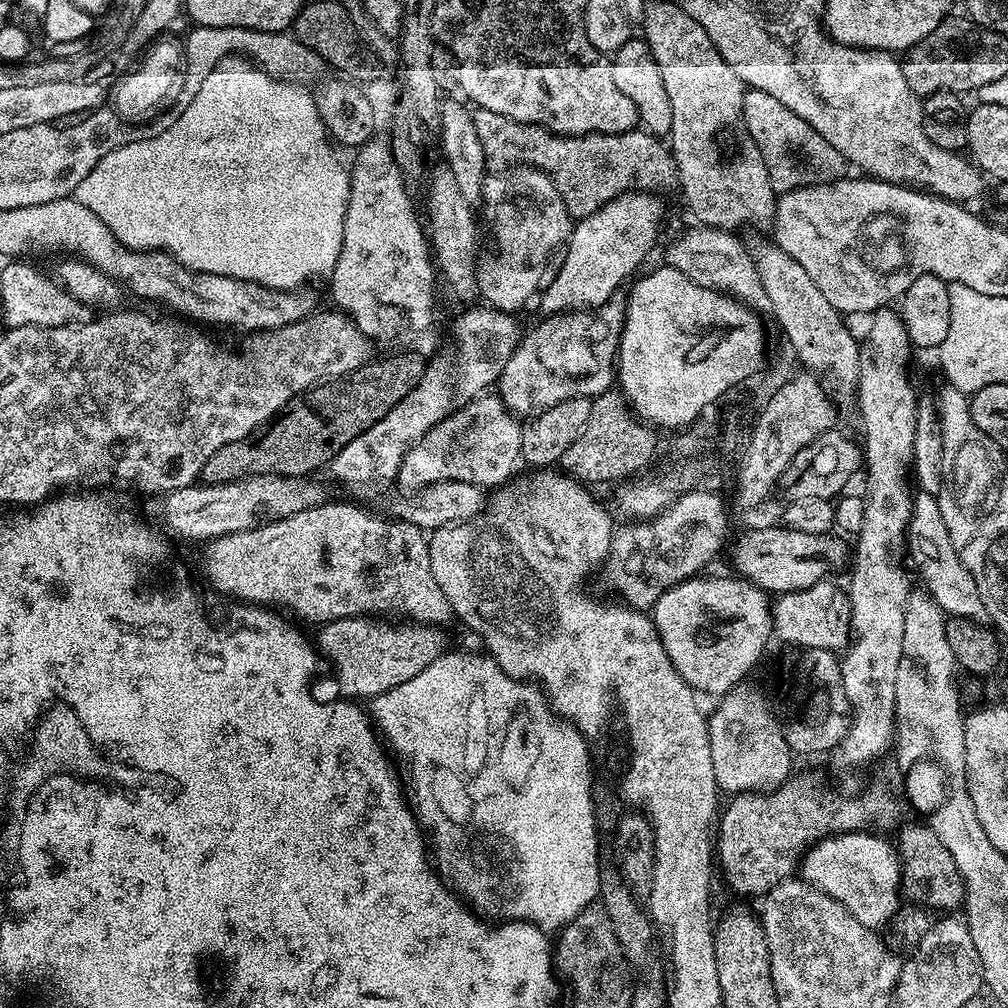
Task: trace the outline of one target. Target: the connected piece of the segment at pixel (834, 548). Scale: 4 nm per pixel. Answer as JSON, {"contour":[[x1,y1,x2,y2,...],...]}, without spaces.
{"contour":[[785,527,756,528,736,540,732,548,732,564,736,567,735,575,743,578,757,589,783,594,806,590,810,586,821,583,827,572,835,568,845,567,844,544,835,540,835,535,819,536,818,534,802,534,791,532]]}

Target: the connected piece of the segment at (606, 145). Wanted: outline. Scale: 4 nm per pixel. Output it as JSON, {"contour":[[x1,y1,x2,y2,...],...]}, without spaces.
{"contour":[[476,108,472,112,487,167,516,170,521,166,547,172,562,194,568,213,583,218,597,212,606,202,633,190,660,190,677,183,676,161,657,137,633,130,622,134,591,132,585,136,558,136,537,124,514,122,494,110]]}

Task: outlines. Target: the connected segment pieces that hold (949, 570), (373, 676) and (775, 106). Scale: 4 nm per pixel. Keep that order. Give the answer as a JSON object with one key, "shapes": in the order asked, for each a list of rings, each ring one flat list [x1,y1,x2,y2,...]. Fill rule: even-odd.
{"shapes":[[[917,491,912,496,912,513,906,533,906,552,912,555,912,564,920,571,924,579,927,595,940,608,942,613,957,620,970,620,974,624,983,625,989,619,986,606,982,602,982,594,978,594,978,582,974,582,974,574,966,570,962,558,958,558,958,550,954,550,954,542,950,542,950,530,946,530,946,518,942,518,939,499,928,493]],[[351,616,350,618,344,618,342,620,332,620,329,624,323,625,319,629,320,632,320,644,318,640,318,648,321,653,324,652,328,655,328,660,332,663,332,668,336,671,336,684,341,688,343,695,348,698,360,698,356,696,365,696,365,698,371,698,382,694,386,690,390,690,394,686,402,686,402,682,408,681,410,678,414,678,414,674,419,674,422,670,426,670,426,666,430,666,430,662,434,662,434,658,443,656,446,651,446,645,444,645,444,636,439,627,436,626,413,626,408,622,396,622,400,624,379,624,381,621,376,618,369,618,366,616]],[[745,91,744,121,766,162,768,177,777,189,791,190,813,182,824,182,837,175,838,157,834,146,830,146,830,142,826,142,826,138,822,138,822,134,818,134,818,130,814,130,810,122,802,122,802,118,798,118,794,110,786,110,786,106,778,102,778,98,770,98,770,94,765,92],[795,152,803,156,804,164,796,161],[779,167,788,169,780,172]]]}

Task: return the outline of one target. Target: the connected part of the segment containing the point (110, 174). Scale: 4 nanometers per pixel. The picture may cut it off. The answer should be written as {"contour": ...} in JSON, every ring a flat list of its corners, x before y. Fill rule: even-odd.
{"contour":[[236,54,225,57,207,75,205,82,199,87,198,94,180,118,175,120,170,127,159,129,154,137,132,141,106,154,94,166,94,170,91,170,90,174,78,183,74,198,82,202,86,210,92,210,94,214,98,214,98,218,106,222,114,238,125,248,143,253,149,250,159,250,171,257,177,265,186,267,191,272,218,274,226,278,254,282,267,288,276,288,279,292,303,289,307,285,304,283,311,276,331,277,334,266,338,262,338,254,342,250,344,219,350,198,350,182,348,181,350,172,347,167,343,168,340,165,339,158,332,153,333,145,330,143,330,137,324,128,322,118,318,114,316,96,313,93,303,92,300,86,294,86,298,88,287,88,287,86,289,86,287,83,268,75,247,58,241,58]]}

